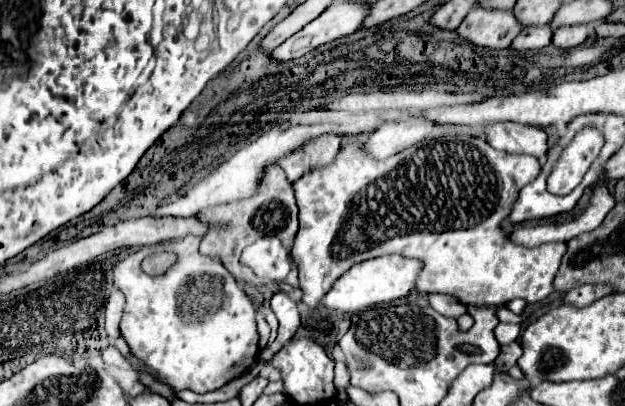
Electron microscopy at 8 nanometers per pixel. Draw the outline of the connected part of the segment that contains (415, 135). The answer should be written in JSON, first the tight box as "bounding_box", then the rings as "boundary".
{"bounding_box":[366,118,434,158],"boundary":[[[410,118],[396,124],[384,124],[370,136],[366,150],[376,158],[388,158],[424,140],[432,132],[432,126],[434,124],[424,118]]]}

